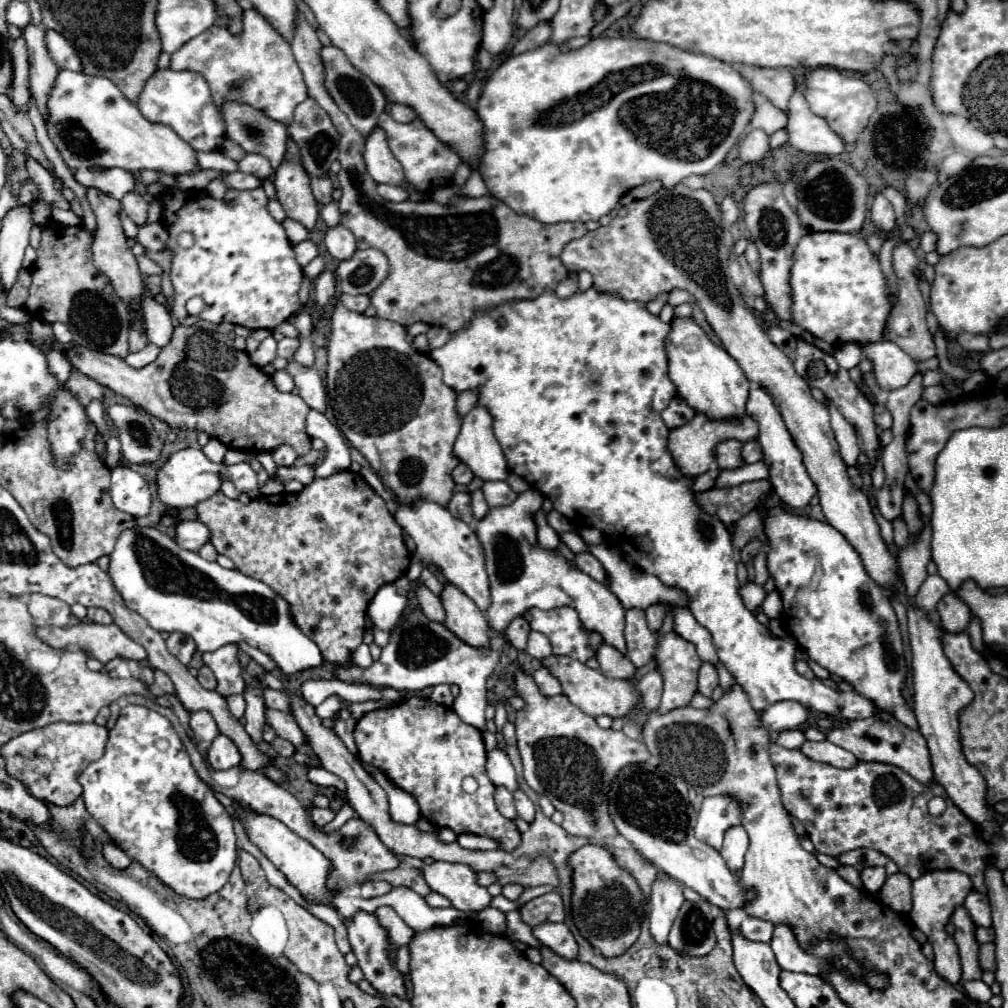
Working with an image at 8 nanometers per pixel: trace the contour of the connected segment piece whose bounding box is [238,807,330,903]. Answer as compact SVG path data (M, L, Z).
M238 807L238 813L242 817L250 841L258 845L258 849L288 877L292 885L300 889L304 897L310 897L314 903L330 903L330 889L326 889L326 875L330 869L330 861L318 849L314 849L306 839L298 837L286 825L268 815L256 815L244 807Z

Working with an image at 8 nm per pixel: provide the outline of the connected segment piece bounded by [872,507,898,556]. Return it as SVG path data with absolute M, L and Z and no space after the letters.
M874 507L872 509L872 512L874 514L874 517L876 517L876 521L878 521L878 524L880 525L882 538L884 539L885 543L890 547L890 550L892 551L892 553L894 553L894 555L897 556L898 548L894 545L894 542L893 542L892 522L884 519L878 507Z

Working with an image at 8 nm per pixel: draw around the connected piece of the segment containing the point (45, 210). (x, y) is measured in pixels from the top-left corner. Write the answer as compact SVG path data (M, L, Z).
M44 201L32 203L32 221L34 221L36 225L42 225L42 223L50 221L50 207L48 207Z

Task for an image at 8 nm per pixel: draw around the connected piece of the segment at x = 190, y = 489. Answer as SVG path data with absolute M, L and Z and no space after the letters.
M182 449L172 453L166 463L156 471L156 487L158 487L158 499L174 509L180 507L192 507L210 495L214 495L221 487L221 476L230 477L238 491L248 491L250 497L256 497L258 491L258 479L254 469L248 463L238 465L224 465L223 463L212 463L206 459L202 449Z

